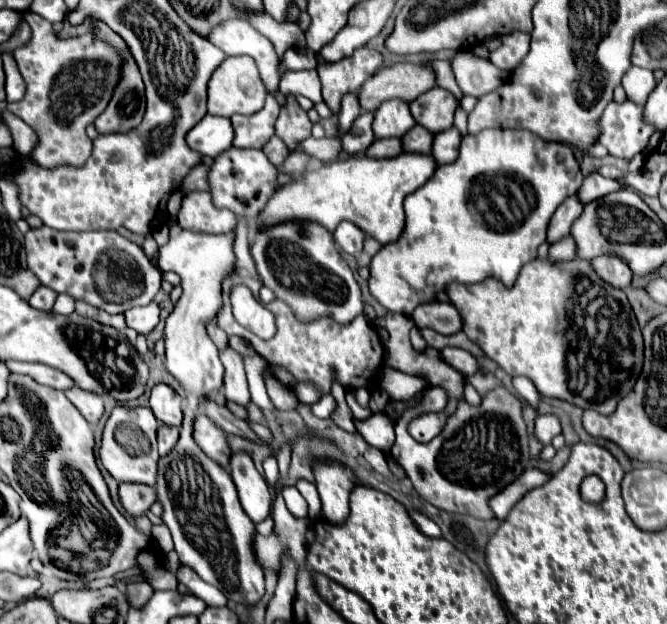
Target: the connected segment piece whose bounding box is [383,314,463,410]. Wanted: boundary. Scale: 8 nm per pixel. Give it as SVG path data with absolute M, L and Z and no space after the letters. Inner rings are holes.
M387 314L385 318L385 326L387 326L387 332L389 332L389 340L385 344L385 354L383 354L383 364L389 366L389 368L395 368L399 372L405 372L405 374L413 374L413 376L425 376L431 386L441 386L449 392L449 408L457 408L457 400L461 398L463 394L463 376L453 370L449 364L445 364L439 356L439 352L435 348L425 348L423 352L417 352L413 350L410 342L410 331L415 324L411 318L405 318L403 314Z

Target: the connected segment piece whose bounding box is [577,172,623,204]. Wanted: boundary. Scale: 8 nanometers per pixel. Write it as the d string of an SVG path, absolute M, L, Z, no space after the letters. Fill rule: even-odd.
M593 172L589 174L585 180L583 180L583 186L579 188L579 198L583 198L583 202L591 202L591 200L597 200L605 194L611 194L611 192L617 192L617 190L623 190L623 184L617 182L617 180L609 180L609 178L603 178L599 172Z

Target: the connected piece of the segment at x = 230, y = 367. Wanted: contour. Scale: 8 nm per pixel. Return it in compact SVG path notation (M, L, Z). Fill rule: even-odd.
M227 346L219 350L219 358L225 366L225 384L223 384L225 398L241 406L247 406L251 398L249 398L249 388L247 388L247 378L245 378L241 356L231 346Z

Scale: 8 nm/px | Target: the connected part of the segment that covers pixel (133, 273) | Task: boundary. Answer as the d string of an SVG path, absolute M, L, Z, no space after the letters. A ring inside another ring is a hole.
M47 226L33 228L25 234L25 252L27 252L27 266L43 286L55 290L57 294L69 294L75 300L83 300L109 314L119 314L135 306L147 306L161 288L161 272L155 266L151 266L141 246L137 246L135 242L123 238L113 230L59 232Z

